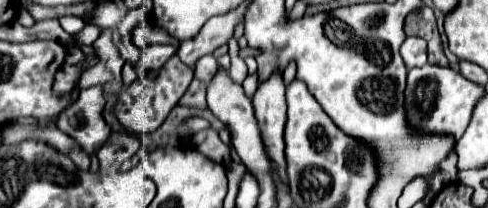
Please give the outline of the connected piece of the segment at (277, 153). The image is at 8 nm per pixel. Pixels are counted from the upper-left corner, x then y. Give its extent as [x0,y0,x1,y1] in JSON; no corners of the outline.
[253,70,285,180]

